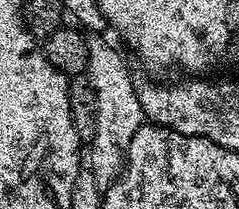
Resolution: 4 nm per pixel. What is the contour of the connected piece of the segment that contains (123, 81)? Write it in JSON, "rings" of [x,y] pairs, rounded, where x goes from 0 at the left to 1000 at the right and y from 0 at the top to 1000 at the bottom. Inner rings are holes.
{"rings":[[[423,177],[372,187],[372,316],[364,354],[397,426],[397,656],[364,703],[364,799],[385,818],[397,866],[427,904],[456,900],[523,813],[523,756],[548,694],[548,656],[598,598],[598,555],[582,464],[577,402],[556,397],[556,359],[523,306],[523,282]]]}

